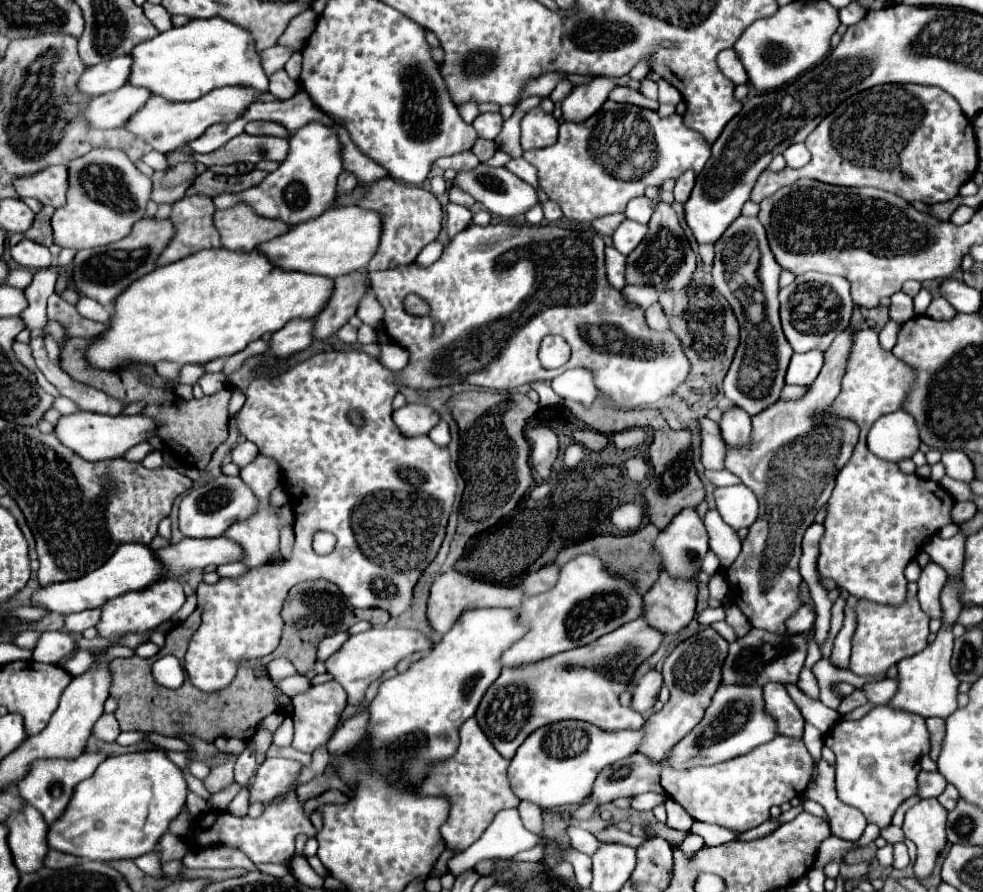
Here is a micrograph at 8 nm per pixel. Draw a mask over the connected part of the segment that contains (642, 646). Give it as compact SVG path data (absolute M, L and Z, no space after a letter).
M635 619L587 647L563 651L539 663L503 667L499 679L487 689L479 703L475 713L479 727L505 759L513 759L519 745L535 729L561 719L581 719L605 731L639 729L645 723L643 715L623 707L619 695L627 691L635 669L659 649L663 637L665 635L655 631L647 619Z

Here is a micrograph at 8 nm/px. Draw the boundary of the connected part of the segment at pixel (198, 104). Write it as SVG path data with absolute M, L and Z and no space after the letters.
M221 87L221 89L211 91L209 95L203 95L197 101L189 101L189 103L171 103L171 101L159 97L159 95L153 95L147 101L147 105L143 109L139 109L129 119L129 123L125 127L131 133L143 137L155 151L169 153L169 151L181 149L183 145L187 145L195 137L203 135L207 131L207 127L211 127L215 123L231 123L231 121L235 121L239 115L243 115L243 111L259 95L263 95L263 91L253 89L253 87Z

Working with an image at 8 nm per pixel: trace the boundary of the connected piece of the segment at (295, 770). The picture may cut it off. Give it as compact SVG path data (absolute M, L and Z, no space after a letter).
M265 759L255 771L255 783L249 789L251 803L273 803L279 795L297 785L301 763L291 759Z

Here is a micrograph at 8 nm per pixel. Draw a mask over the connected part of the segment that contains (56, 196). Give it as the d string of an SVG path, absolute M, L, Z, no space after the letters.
M51 165L27 177L15 177L13 187L21 199L35 197L51 207L61 207L67 195L67 167Z

